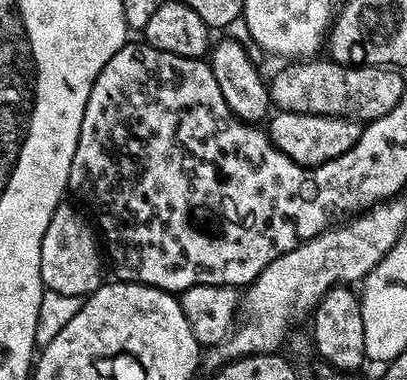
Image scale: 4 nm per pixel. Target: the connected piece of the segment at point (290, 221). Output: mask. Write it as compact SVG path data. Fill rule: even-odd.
M126 43L126 44L125 44L125 45L123 45L123 47L121 47L121 48L120 48L120 49L119 49L119 51L117 51L117 53L116 53L116 54L115 54L115 55L114 55L114 59L110 59L110 63L106 63L106 67L102 67L102 71L101 71L101 72L100 72L100 74L99 74L99 75L98 75L98 79L94 79L94 83L93 83L93 84L92 84L92 90L91 90L91 91L90 91L90 99L89 99L89 100L88 100L88 102L87 102L87 103L86 103L86 107L85 107L85 108L84 108L84 114L83 114L83 115L82 115L82 131L81 131L81 132L80 132L80 134L79 134L79 135L78 135L78 147L77 147L77 148L76 148L76 150L75 150L75 151L74 151L74 163L70 163L70 175L69 175L69 176L68 176L68 188L69 188L69 190L70 190L70 193L71 193L71 196L73 196L73 195L74 195L74 196L76 196L76 197L77 197L77 199L78 199L78 200L80 200L80 201L81 201L81 203L82 203L82 204L84 204L84 205L85 205L85 207L86 207L86 208L88 208L88 209L89 209L89 211L90 211L90 212L92 212L92 217L93 217L93 218L92 218L92 217L91 217L91 220L92 220L92 221L93 221L93 222L94 222L94 225L95 225L95 221L94 221L94 220L96 220L96 225L97 225L97 226L96 226L96 225L95 225L95 228L96 228L96 229L97 229L97 230L98 230L98 233L99 233L99 229L98 229L98 228L100 228L100 233L101 233L101 234L100 234L100 233L99 233L99 236L100 236L100 237L101 237L101 238L102 238L102 245L103 245L103 248L104 248L104 249L105 249L105 250L106 250L106 253L107 253L107 249L106 249L106 248L108 248L108 253L109 253L109 255L110 255L110 256L112 256L112 257L113 257L113 261L112 261L112 269L113 269L113 271L114 271L114 272L116 272L116 273L117 273L117 274L116 274L116 275L115 275L115 276L116 276L116 277L117 277L117 278L119 278L119 280L122 280L122 281L126 281L126 282L129 282L129 283L135 283L135 284L137 284L137 285L148 285L148 286L150 286L150 287L151 287L151 289L163 289L163 290L164 290L164 292L166 292L166 293L170 293L170 294L173 294L173 295L179 295L179 294L181 294L181 293L183 293L183 292L184 292L184 290L185 290L185 289L189 289L189 288L190 288L190 287L194 287L194 286L195 286L195 285L226 285L226 286L229 286L229 287L247 287L247 286L249 286L249 285L251 285L251 284L252 284L252 282L253 282L253 281L255 281L255 280L256 280L256 276L257 276L257 275L259 275L259 274L260 274L260 273L261 273L261 271L263 271L263 269L265 269L265 268L266 268L266 267L267 267L267 266L268 266L268 265L269 265L269 264L270 264L270 263L271 263L271 262L272 262L272 261L273 261L273 260L274 260L274 259L278 259L278 258L279 258L279 257L280 257L280 256L282 256L282 254L283 254L283 253L285 253L285 252L286 252L286 251L290 251L290 250L291 250L291 249L293 249L293 247L294 247L294 246L296 246L296 245L298 245L298 244L300 244L300 242L301 242L301 241L309 241L309 240L310 240L310 238L312 238L312 237L317 237L317 235L319 235L319 234L320 234L320 233L322 233L322 232L324 232L324 230L325 230L325 229L327 229L327 228L329 228L329 227L332 227L332 226L335 226L335 225L336 225L336 224L337 224L337 222L339 222L339 221L340 221L340 220L341 220L341 218L343 218L343 217L344 217L344 216L345 216L345 214L344 214L344 215L343 215L343 213L344 213L344 209L352 209L352 210L351 210L351 211L363 211L363 210L365 210L365 209L371 209L371 208L372 208L372 206L374 206L374 205L378 205L378 204L380 204L380 202L382 202L382 201L384 201L384 200L387 200L387 199L388 199L388 198L387 198L387 196L386 196L386 195L385 195L385 193L384 193L384 191L380 191L380 185L378 185L378 183L374 183L374 191L370 191L370 177L358 177L358 175L354 175L354 177L350 177L350 171L348 171L348 177L346 177L346 175L340 175L340 173L342 173L342 158L340 158L340 157L335 157L335 158L334 158L334 159L333 159L333 160L332 160L332 161L333 161L333 163L334 163L334 191L318 191L318 195L308 195L308 168L309 168L309 166L306 166L306 165L299 165L299 164L298 164L298 163L294 163L294 162L293 162L293 161L292 161L292 160L290 160L290 159L289 159L289 158L288 158L288 157L287 157L287 156L286 156L286 155L285 155L285 154L284 154L284 153L283 153L283 152L282 152L282 151L281 151L281 149L280 149L280 148L278 148L278 146L276 146L276 145L275 145L275 143L273 143L273 142L272 142L272 140L271 140L271 139L269 139L269 137L268 137L268 134L267 134L267 132L265 132L265 130L264 130L264 129L263 129L263 128L260 128L260 127L257 127L257 126L256 126L256 125L255 125L255 124L252 124L252 123L249 123L249 122L247 122L247 121L239 121L239 120L238 120L238 118L236 118L236 116L234 116L234 115L233 115L233 113L232 113L232 112L231 112L231 111L230 111L230 107L226 107L226 99L222 99L222 91L218 91L218 79L214 79L214 71L213 71L213 70L212 70L212 67L211 67L211 64L209 64L209 62L208 62L208 61L207 61L207 60L204 60L204 59L201 59L201 58L199 58L199 57L183 57L183 56L182 56L182 55L172 55L172 54L171 54L171 53L170 53L170 51L158 51L158 50L157 50L157 49L155 49L155 48L154 48L154 47L153 47L153 46L152 46L152 45L150 45L150 44L147 44L147 43L139 43L139 44L140 44L140 45L132 45L132 44L133 44L133 43Z

